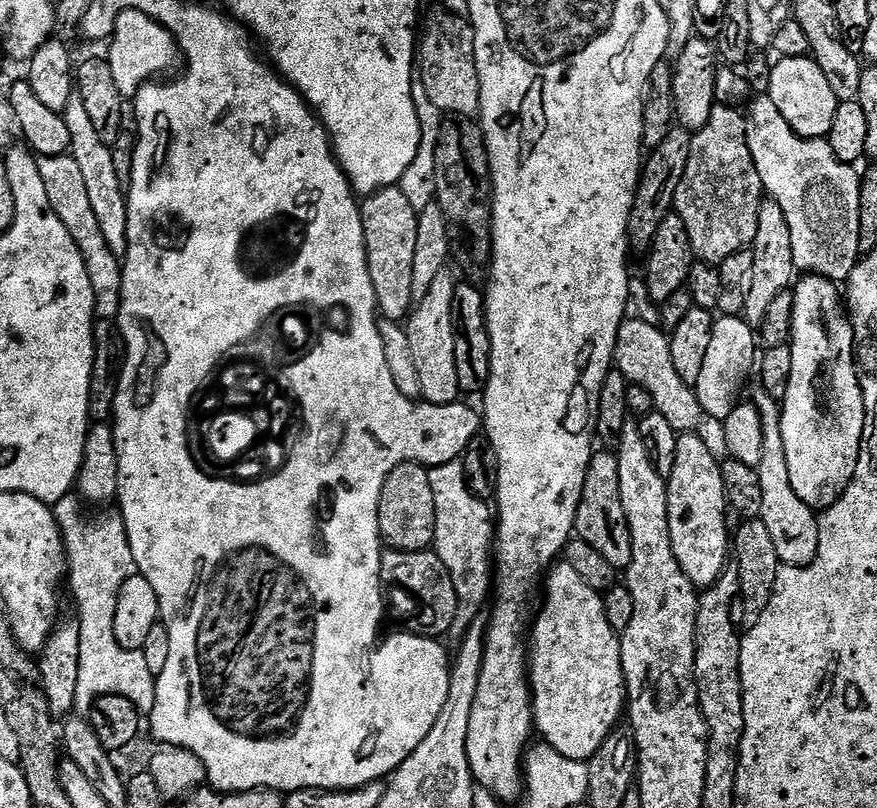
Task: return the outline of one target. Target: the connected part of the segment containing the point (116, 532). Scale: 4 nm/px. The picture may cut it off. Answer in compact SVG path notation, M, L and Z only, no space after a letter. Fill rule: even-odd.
M76 494L66 495L54 505L56 521L60 533L64 535L64 555L68 558L66 584L67 587L72 587L72 596L76 599L75 615L80 622L80 661L75 711L87 714L92 711L92 703L100 696L121 696L130 698L130 702L134 702L134 706L141 714L151 714L156 701L156 677L150 674L146 658L142 658L140 652L131 652L118 646L114 638L114 614L118 610L118 594L124 583L137 575L134 554L130 550L130 538L126 538L126 522L116 510L101 511L104 512L101 516L87 520L83 507L85 508L85 505L81 497Z

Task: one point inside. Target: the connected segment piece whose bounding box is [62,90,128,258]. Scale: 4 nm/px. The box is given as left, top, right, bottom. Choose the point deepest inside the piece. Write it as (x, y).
(107, 199)

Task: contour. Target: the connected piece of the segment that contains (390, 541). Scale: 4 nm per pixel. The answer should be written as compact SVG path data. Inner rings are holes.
M400 464L390 470L378 502L381 541L398 552L423 552L433 547L435 525L434 490L430 490L428 468L422 464Z

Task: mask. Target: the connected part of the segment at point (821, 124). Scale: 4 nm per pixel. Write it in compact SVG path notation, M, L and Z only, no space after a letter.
M808 56L798 58L780 58L775 61L772 73L768 76L766 95L778 106L778 114L796 131L797 136L806 140L818 140L827 137L830 126L834 126L834 114L838 103L826 74Z

